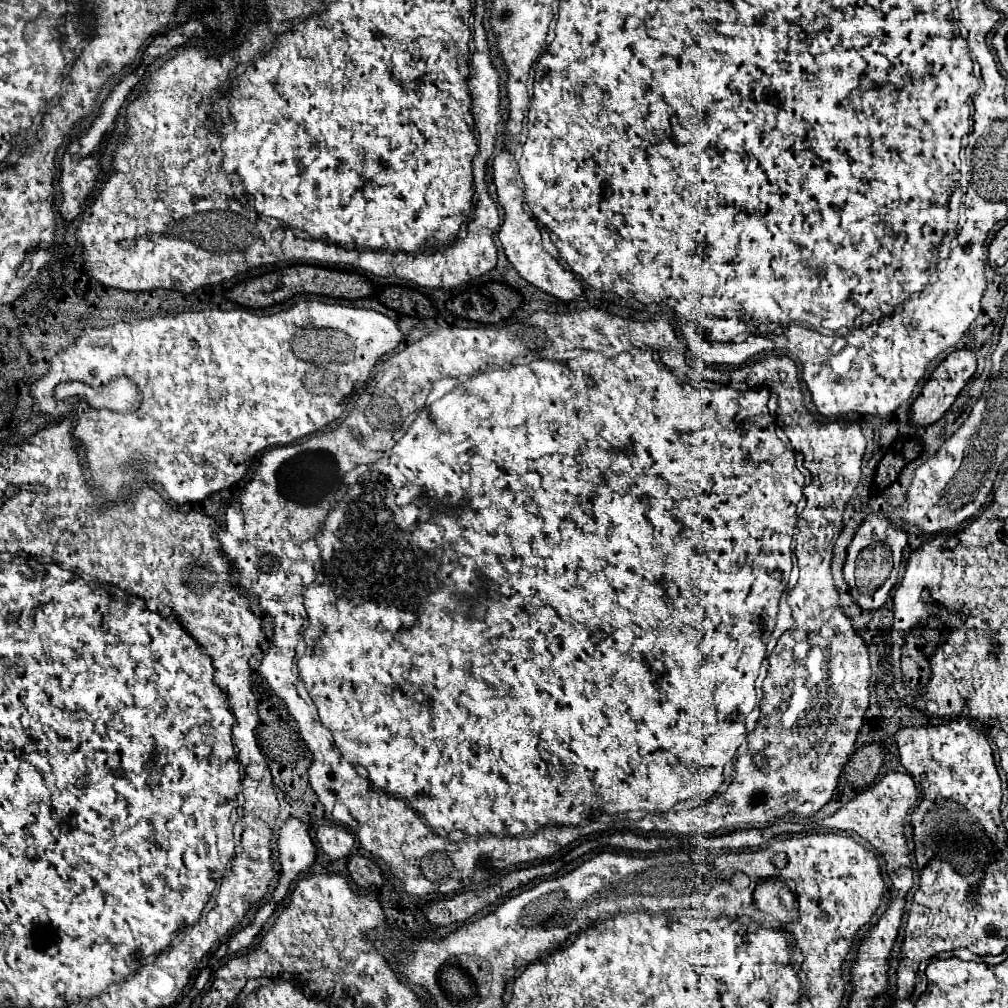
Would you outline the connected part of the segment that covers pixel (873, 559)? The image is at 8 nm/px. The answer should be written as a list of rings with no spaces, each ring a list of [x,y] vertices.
[[[880,512],[868,514],[862,526],[856,530],[848,546],[844,578],[850,586],[850,596],[856,600],[856,604],[862,610],[876,610],[888,600],[888,594],[896,586],[896,580],[898,580],[902,548],[906,546],[906,542],[908,542],[908,534],[900,528],[892,528],[890,520]]]

